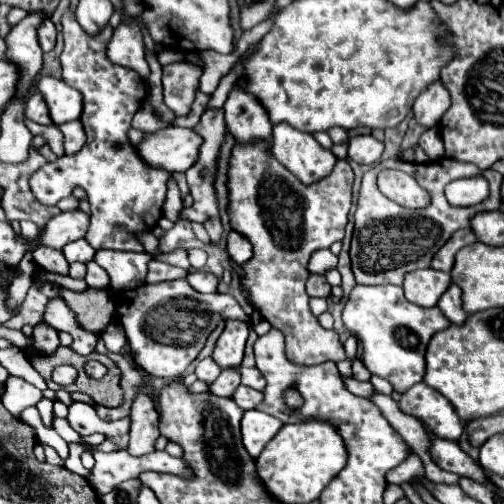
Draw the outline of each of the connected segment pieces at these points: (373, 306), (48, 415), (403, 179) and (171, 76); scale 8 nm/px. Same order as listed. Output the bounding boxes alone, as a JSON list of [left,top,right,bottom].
[[342,286,450,392],[36,397,53,428],[378,170,428,208],[162,62,202,116]]

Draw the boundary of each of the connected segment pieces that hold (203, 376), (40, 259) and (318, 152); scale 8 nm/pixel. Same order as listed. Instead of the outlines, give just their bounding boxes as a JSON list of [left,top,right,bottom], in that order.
[[196,358,220,384],[34,246,68,274],[272,124,336,184]]

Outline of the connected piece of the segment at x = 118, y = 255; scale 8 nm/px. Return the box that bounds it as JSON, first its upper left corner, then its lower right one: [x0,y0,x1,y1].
[96,250,150,290]

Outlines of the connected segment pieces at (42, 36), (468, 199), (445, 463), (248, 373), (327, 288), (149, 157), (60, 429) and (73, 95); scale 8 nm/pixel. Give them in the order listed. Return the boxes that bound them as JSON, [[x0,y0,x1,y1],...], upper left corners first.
[[38,20,56,52],[445,176,489,208],[432,436,488,482],[240,368,266,390],[306,274,331,298],[136,126,202,172],[54,418,84,444],[38,76,82,124]]

